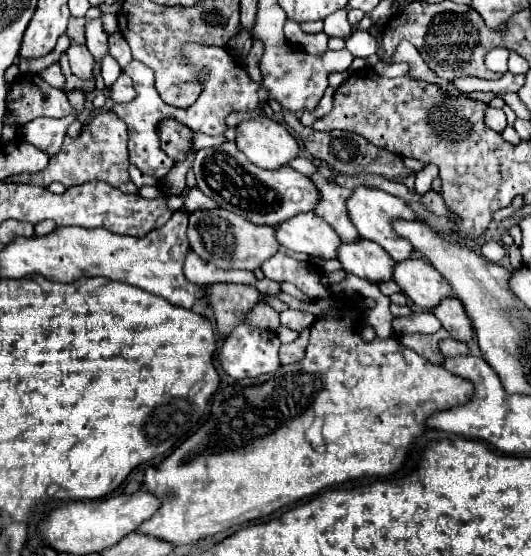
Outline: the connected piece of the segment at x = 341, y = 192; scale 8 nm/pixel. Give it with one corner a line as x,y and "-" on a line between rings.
319,173
313,175
311,179
319,187
319,195
321,195
315,213
335,227
335,231
339,233
343,243
359,241
361,235
357,233
355,225
351,223
351,219
347,215
347,207
345,207
345,201
347,201
347,197
351,197
353,191
339,187
335,181
331,181

